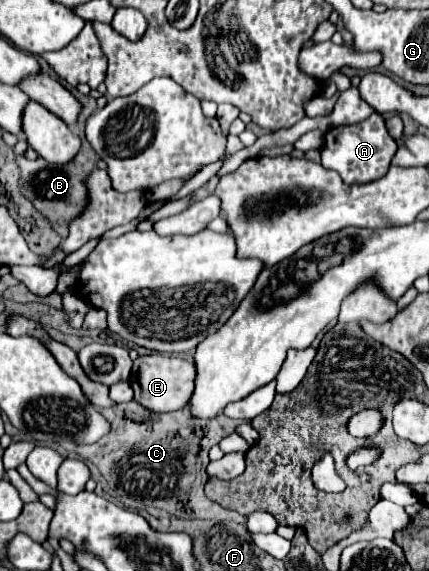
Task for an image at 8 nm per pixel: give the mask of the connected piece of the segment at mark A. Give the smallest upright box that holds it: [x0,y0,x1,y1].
[322,113,396,185]

